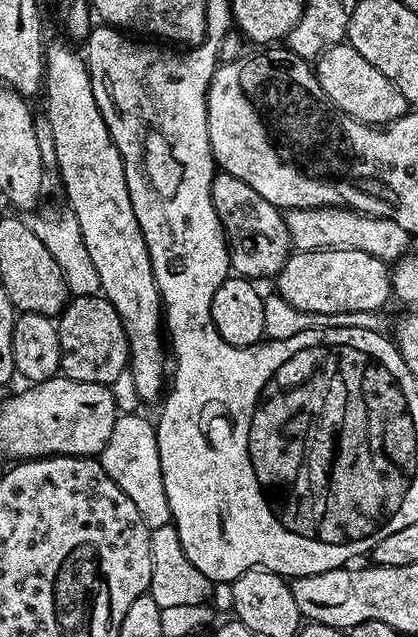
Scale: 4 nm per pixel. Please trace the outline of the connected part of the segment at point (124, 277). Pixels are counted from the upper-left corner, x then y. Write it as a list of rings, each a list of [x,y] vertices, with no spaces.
[[[51,39],[46,46],[44,111],[49,121],[52,122],[52,139],[56,146],[62,188],[64,193],[66,192],[64,200],[75,212],[76,219],[80,222],[84,246],[88,248],[88,253],[92,257],[92,265],[96,266],[96,273],[99,274],[101,295],[105,296],[108,302],[112,302],[116,314],[120,314],[120,322],[124,326],[130,343],[128,380],[134,383],[134,392],[144,403],[150,404],[153,400],[158,402],[163,399],[164,389],[168,384],[168,348],[164,343],[162,295],[158,293],[148,246],[144,242],[144,234],[136,222],[122,159],[112,142],[108,126],[100,114],[100,106],[96,106],[96,94],[92,94],[90,71],[86,69],[85,59],[79,53],[77,56],[69,48],[71,45],[65,39],[62,40]]]

